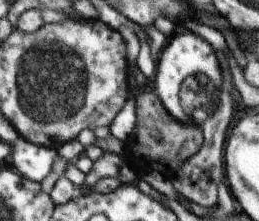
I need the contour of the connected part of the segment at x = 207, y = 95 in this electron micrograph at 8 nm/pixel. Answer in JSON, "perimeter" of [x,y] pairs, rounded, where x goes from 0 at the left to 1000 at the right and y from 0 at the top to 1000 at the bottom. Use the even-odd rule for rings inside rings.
{"perimeter":[[[687,149],[664,158],[633,213],[618,222],[618,249],[602,267],[602,339],[587,339],[579,403],[602,421],[633,493],[710,575],[772,584],[772,566],[842,493],[857,394],[865,394],[865,339],[857,294],[842,258],[826,258],[819,213],[780,186],[749,149]]]}

